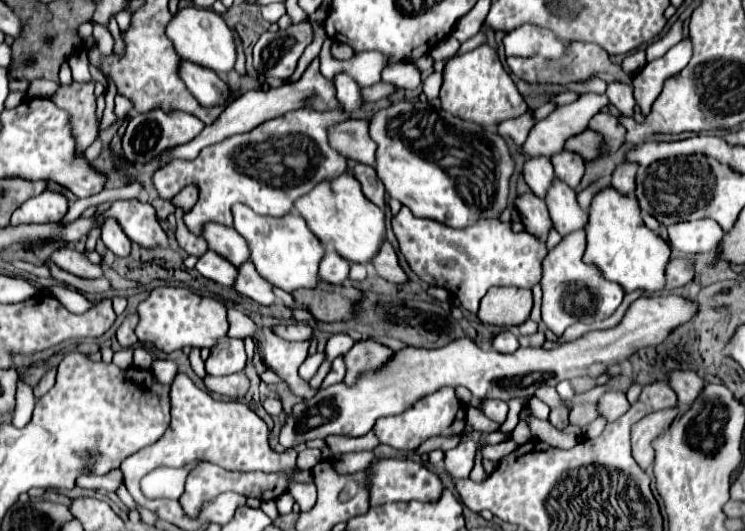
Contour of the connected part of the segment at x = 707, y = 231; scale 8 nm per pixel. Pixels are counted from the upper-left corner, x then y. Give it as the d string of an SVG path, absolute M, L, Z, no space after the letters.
M695 220L679 222L669 228L669 244L683 254L707 254L713 252L723 240L723 230L717 222Z

